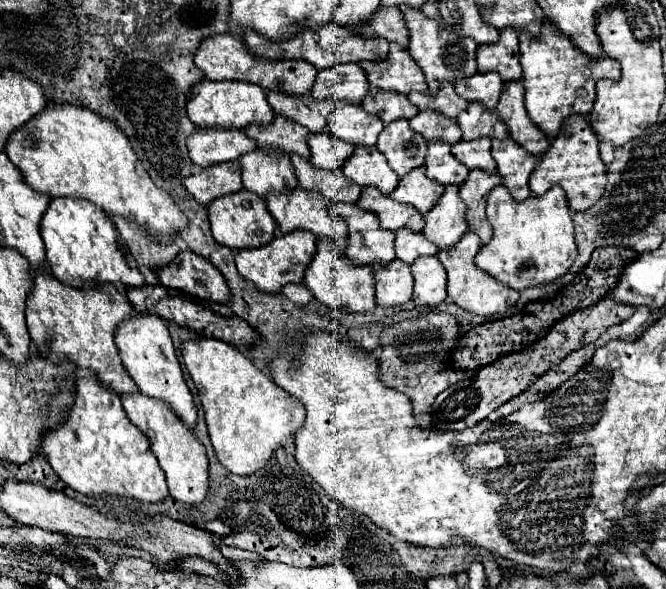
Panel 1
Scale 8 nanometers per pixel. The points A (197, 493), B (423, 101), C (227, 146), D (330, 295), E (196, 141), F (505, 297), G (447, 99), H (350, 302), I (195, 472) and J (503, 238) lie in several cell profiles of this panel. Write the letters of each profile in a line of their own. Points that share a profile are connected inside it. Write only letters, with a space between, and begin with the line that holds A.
A I
B G
C E
D H
F
J

